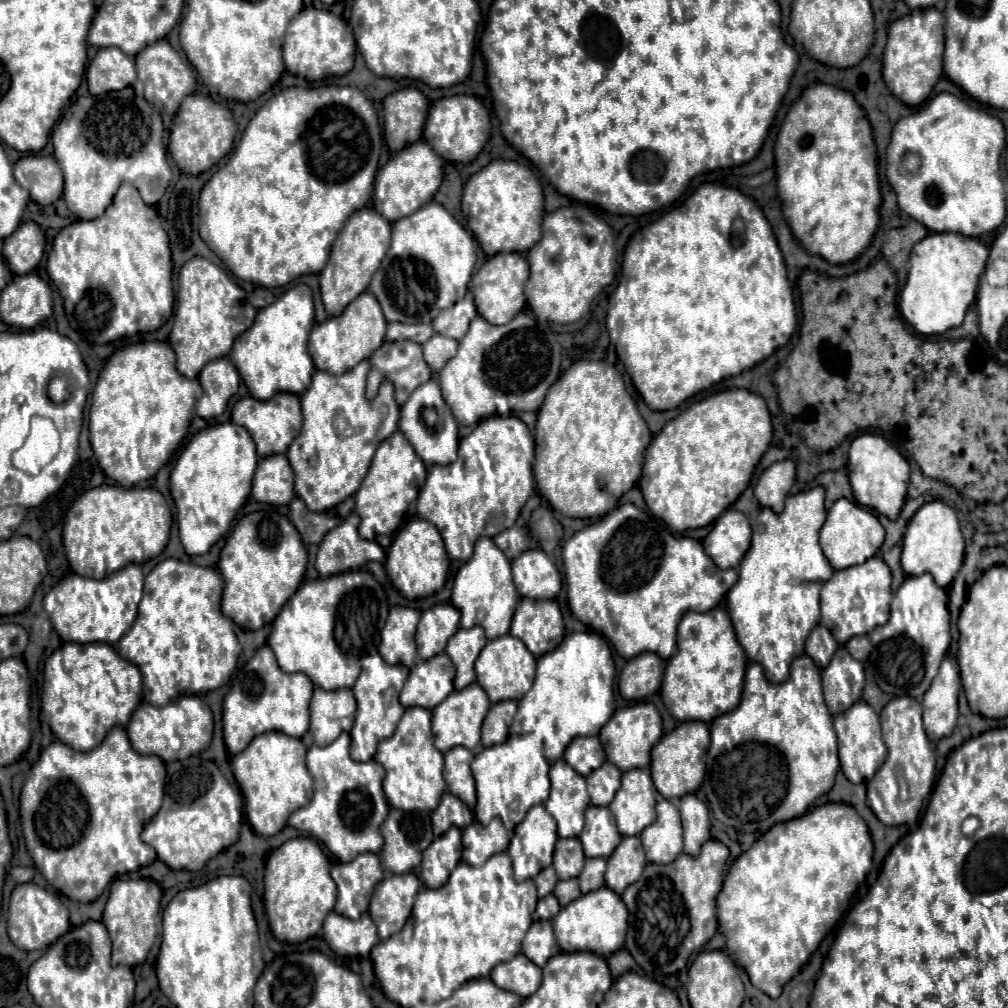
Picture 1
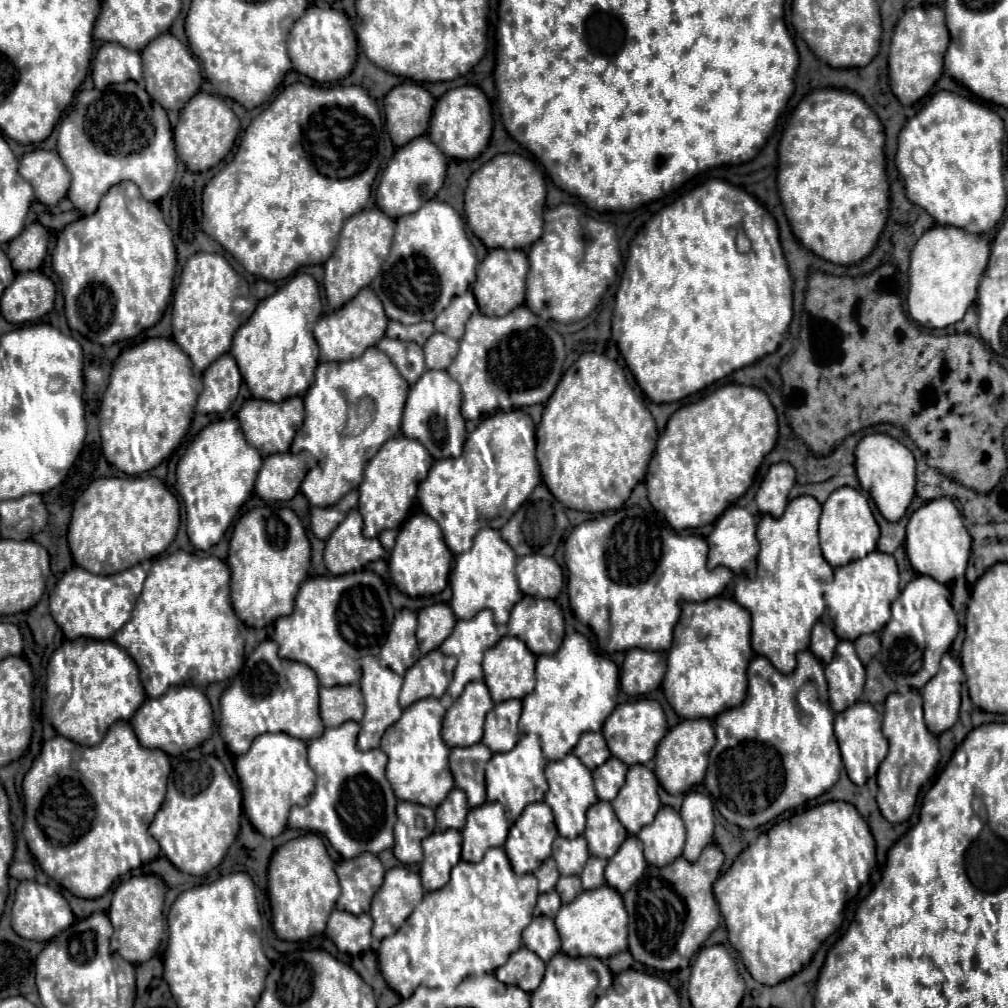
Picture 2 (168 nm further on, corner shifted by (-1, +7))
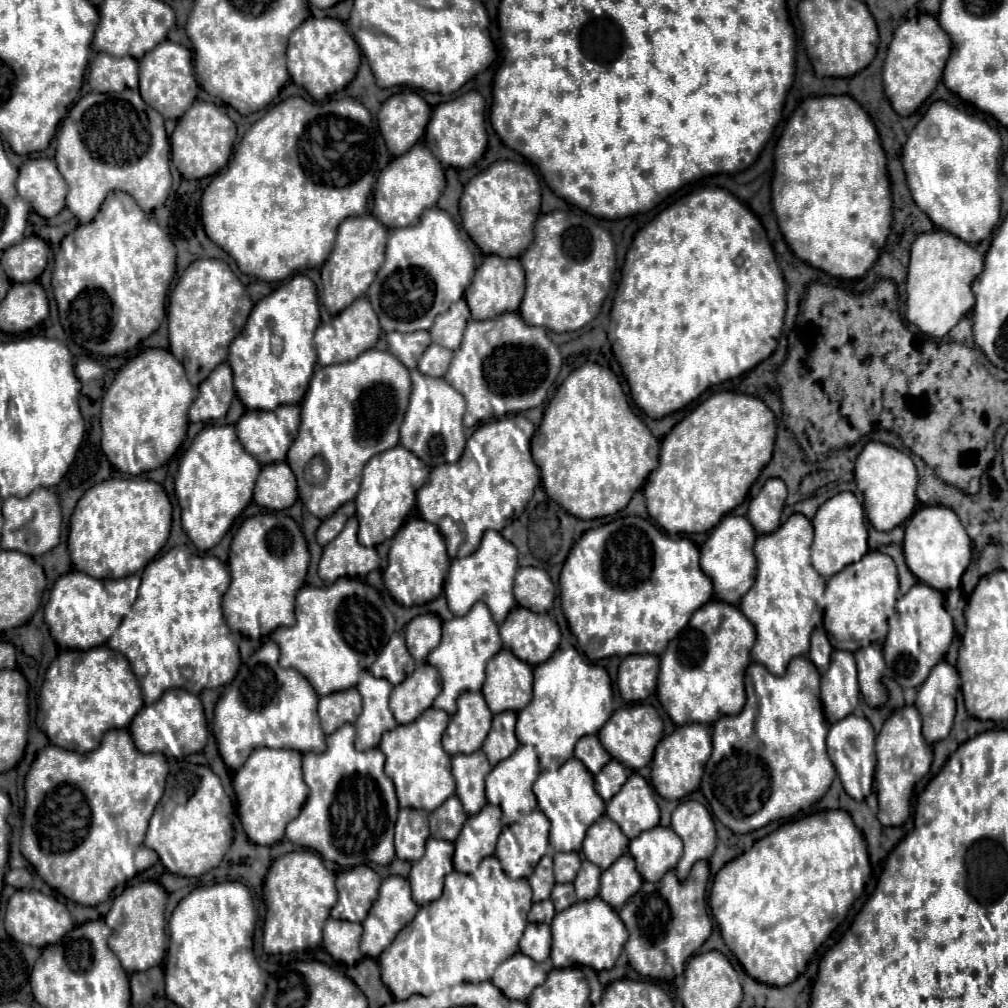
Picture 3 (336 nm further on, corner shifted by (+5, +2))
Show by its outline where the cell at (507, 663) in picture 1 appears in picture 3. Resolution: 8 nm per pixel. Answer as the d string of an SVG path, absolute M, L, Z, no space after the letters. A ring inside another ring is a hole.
M501 650L487 664L487 680L481 694L485 696L485 702L493 714L501 714L501 710L519 712L529 704L529 698L533 698L533 668L515 658L509 650Z

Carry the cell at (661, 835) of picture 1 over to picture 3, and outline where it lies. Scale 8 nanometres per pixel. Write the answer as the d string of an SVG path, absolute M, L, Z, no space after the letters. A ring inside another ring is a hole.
M655 826L639 834L629 844L629 852L637 862L637 872L647 882L659 882L665 872L673 870L681 858L681 838L671 828Z

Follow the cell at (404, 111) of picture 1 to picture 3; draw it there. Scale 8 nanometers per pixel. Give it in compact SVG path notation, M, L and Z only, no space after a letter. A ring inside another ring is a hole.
M415 92L393 94L385 100L377 122L389 152L393 156L401 156L409 146L415 146L425 134L429 116L431 106Z

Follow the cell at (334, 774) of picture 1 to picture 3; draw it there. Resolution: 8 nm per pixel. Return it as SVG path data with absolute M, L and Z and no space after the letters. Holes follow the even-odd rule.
M345 724L333 734L327 736L327 750L323 754L307 752L303 754L303 778L309 786L311 794L301 810L301 814L287 824L285 838L297 846L313 848L325 860L337 862L339 866L359 866L367 862L387 866L395 858L393 850L393 826L397 820L399 804L395 796L393 780L383 772L385 754L379 748L371 748L365 752L355 750L355 728L353 724Z

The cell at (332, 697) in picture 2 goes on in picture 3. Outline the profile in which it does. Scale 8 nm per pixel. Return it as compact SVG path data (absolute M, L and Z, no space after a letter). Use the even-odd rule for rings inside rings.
M357 688L333 692L329 696L319 698L319 720L325 734L333 734L333 730L341 728L347 722L353 724L359 712L361 712L361 696Z

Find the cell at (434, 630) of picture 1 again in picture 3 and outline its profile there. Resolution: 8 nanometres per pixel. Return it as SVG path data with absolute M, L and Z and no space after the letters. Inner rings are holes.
M421 614L405 626L405 642L409 654L413 654L417 664L423 664L427 654L441 640L441 620L435 614Z

